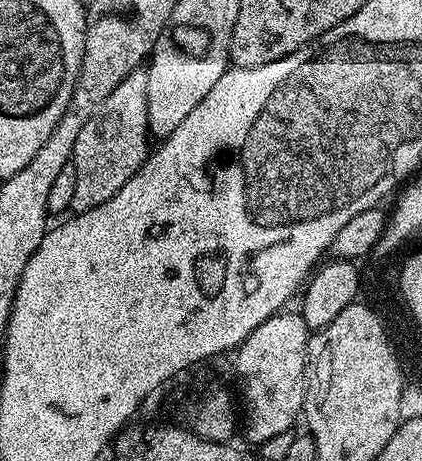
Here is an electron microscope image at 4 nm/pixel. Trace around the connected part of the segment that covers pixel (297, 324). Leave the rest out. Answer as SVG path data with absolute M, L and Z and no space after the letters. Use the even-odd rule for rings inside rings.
M280 311L267 319L265 323L259 324L239 346L235 355L237 356L239 389L243 399L241 407L242 410L243 407L245 409L245 435L253 442L253 445L260 445L270 437L294 428L295 421L298 422L302 414L306 385L307 347L311 331L300 312L287 312Z

